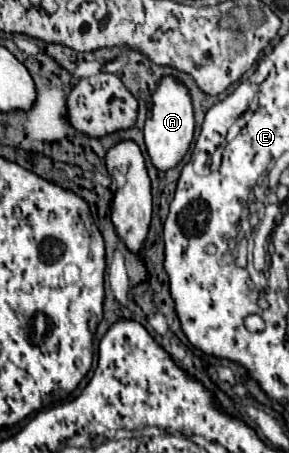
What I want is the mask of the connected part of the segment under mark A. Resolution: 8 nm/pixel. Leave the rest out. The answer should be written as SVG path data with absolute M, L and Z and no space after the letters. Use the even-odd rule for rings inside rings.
M163 78L157 90L153 92L151 110L147 112L147 122L145 122L147 154L159 172L167 172L183 160L183 156L191 146L193 130L195 130L195 120L193 120L193 106L187 88L175 82L173 78Z

